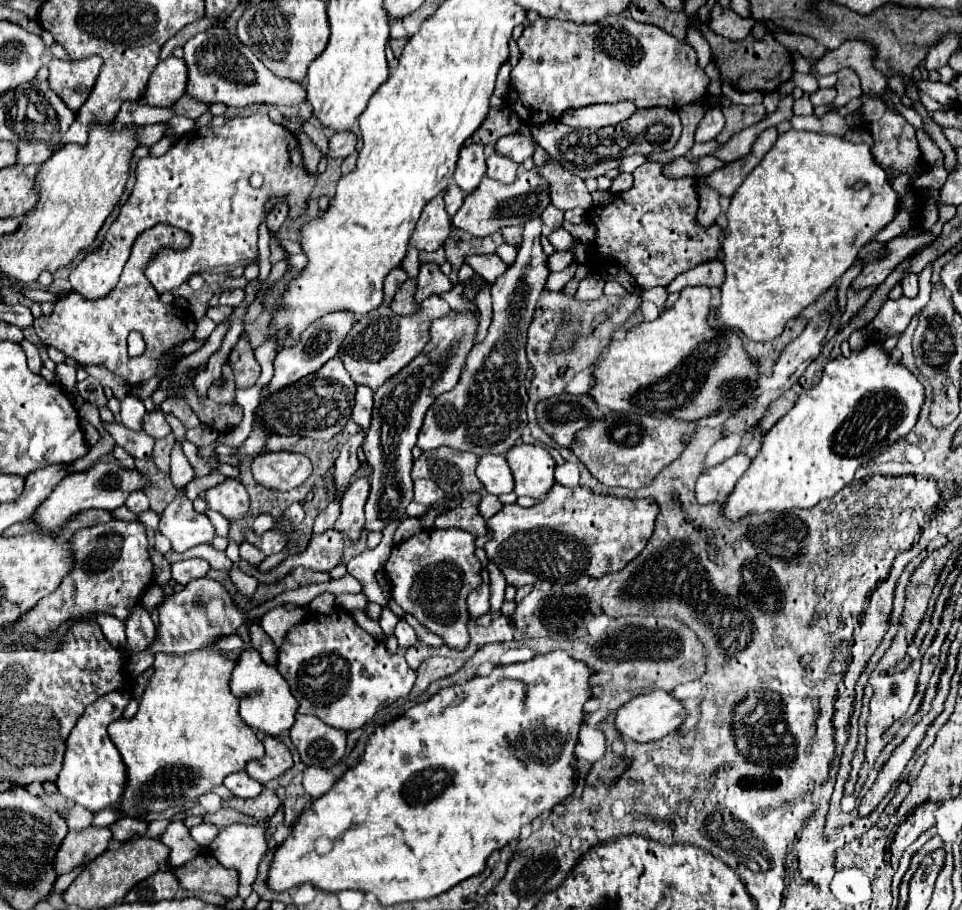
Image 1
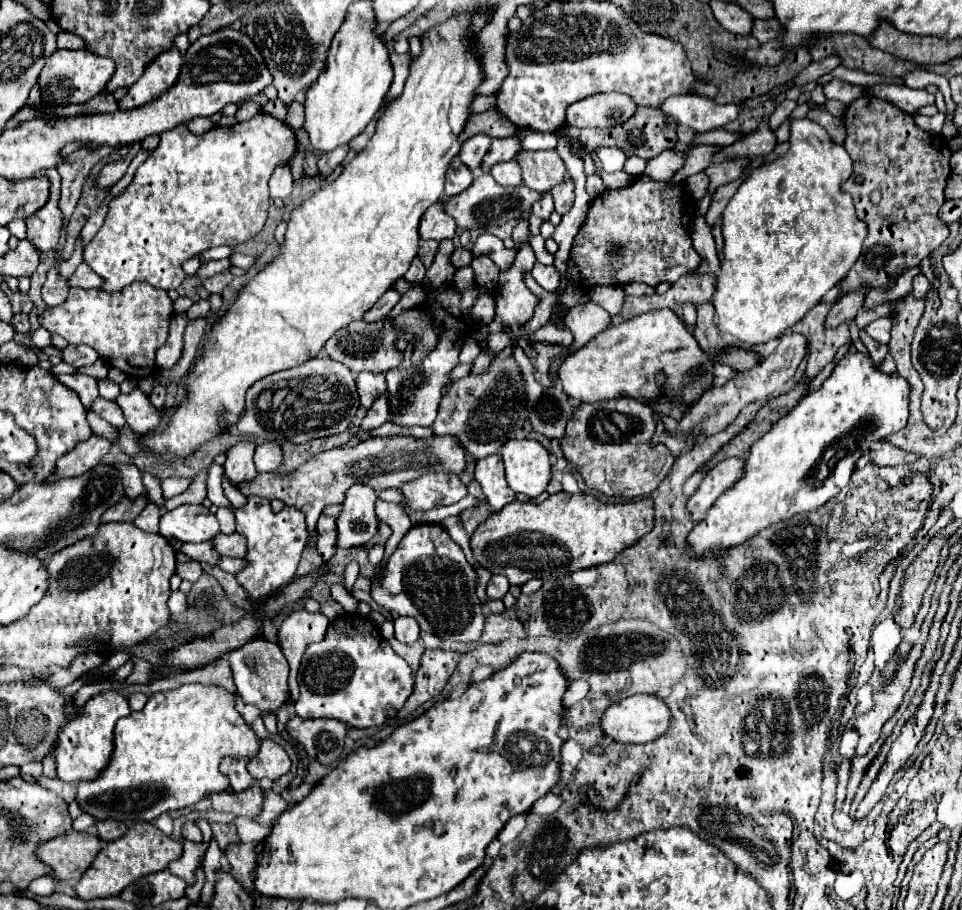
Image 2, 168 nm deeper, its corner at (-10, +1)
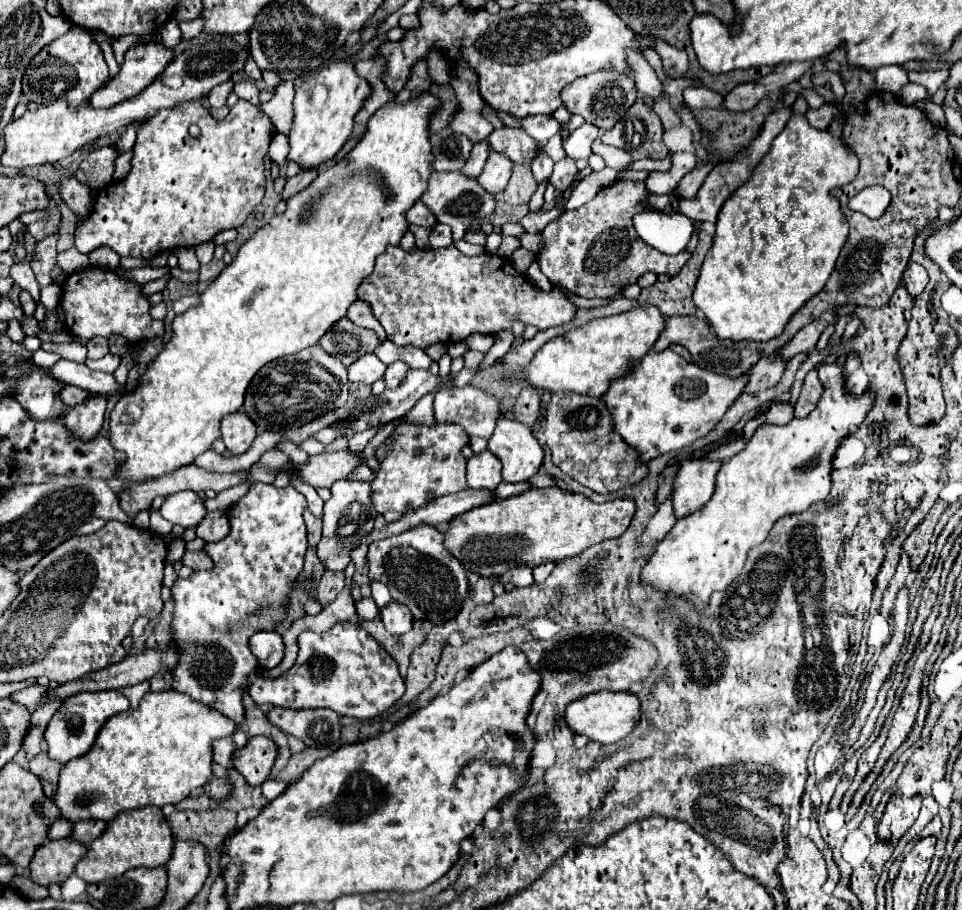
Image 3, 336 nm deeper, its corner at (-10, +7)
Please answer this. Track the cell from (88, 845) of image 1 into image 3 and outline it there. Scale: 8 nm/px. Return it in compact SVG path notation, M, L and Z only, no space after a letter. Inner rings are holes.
M60 839L44 843L30 863L32 881L48 887L50 883L62 883L70 877L76 863L84 857L86 845L74 839Z

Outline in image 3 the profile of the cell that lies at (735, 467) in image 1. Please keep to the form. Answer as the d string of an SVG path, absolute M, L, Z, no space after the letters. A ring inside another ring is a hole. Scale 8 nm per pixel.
M698 459L698 461L680 461L680 471L674 481L674 511L676 517L690 515L704 507L712 493L716 475L722 467L722 461Z

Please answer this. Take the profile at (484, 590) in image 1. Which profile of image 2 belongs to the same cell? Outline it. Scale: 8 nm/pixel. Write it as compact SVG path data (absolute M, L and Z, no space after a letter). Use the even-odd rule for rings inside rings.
M492 575L492 579L488 581L488 587L486 587L486 593L490 599L502 599L506 593L508 593L508 579L504 575Z

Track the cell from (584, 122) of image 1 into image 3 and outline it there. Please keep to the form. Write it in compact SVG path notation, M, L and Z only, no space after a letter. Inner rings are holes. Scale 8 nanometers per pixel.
M598 71L592 75L580 77L574 83L570 83L568 87L564 87L562 101L572 115L582 115L586 119L586 123L592 123L600 129L610 129L612 125L616 125L620 121L620 117L636 101L636 85L626 75L612 73L612 71Z

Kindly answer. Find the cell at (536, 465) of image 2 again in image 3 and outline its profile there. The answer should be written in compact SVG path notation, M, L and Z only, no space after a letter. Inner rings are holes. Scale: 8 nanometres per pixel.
M500 419L494 435L488 441L488 451L492 451L500 461L502 461L502 477L508 483L520 483L530 479L532 475L536 475L542 467L542 459L544 459L544 449L538 443L538 439L532 435L530 427L524 427L522 423L510 421L510 419Z

